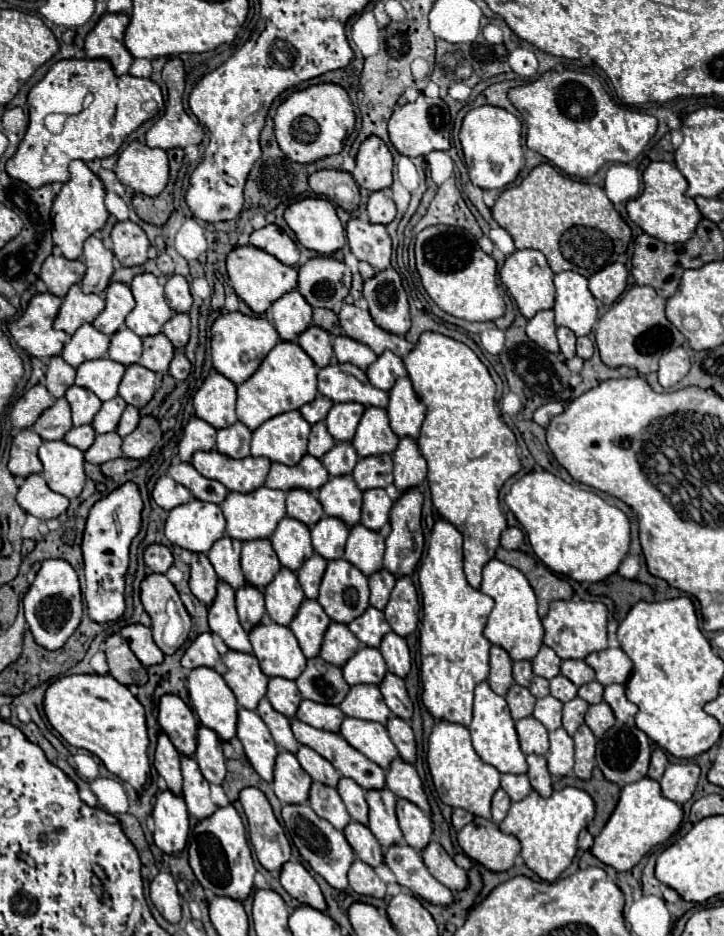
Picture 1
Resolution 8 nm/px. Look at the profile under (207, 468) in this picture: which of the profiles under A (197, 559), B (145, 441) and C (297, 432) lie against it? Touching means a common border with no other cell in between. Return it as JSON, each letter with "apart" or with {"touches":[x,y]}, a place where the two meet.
{"A":"apart","B":"apart","C":{"touches":[263,456]}}

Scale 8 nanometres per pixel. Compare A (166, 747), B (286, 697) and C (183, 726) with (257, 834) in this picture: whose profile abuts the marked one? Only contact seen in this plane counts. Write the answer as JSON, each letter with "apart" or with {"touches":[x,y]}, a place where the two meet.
{"A":"apart","B":"apart","C":"apart"}

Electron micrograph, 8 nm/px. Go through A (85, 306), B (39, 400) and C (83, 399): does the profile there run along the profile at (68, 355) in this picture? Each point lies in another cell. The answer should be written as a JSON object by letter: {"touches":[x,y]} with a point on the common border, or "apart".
{"A":{"touches":[80,326]},"B":"apart","C":"apart"}

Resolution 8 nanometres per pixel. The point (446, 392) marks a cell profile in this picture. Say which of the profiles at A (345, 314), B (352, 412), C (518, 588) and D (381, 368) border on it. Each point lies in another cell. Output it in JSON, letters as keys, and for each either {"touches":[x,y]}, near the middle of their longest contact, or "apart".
{"A":{"touches":[409,351]},"B":"apart","C":{"touches":[482,571]},"D":{"touches":[405,367]}}

